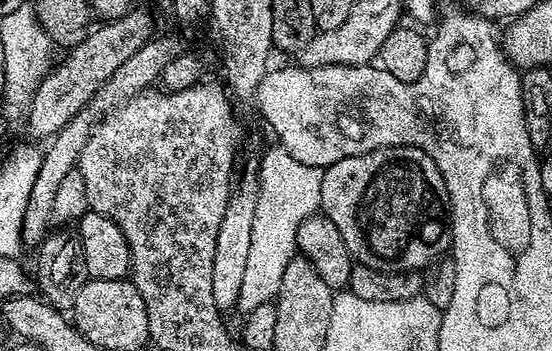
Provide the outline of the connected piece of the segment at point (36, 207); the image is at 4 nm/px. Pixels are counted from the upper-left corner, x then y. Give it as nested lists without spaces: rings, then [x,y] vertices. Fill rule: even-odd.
[[[162,34],[162,37],[159,35],[149,40],[144,46],[140,46],[140,50],[136,50],[136,54],[128,58],[128,62],[123,62],[112,74],[112,78],[108,78],[104,86],[100,86],[100,90],[96,90],[96,94],[88,98],[86,105],[45,145],[40,170],[36,176],[36,183],[32,186],[32,194],[28,200],[22,223],[22,242],[27,249],[37,249],[51,231],[52,205],[54,205],[56,190],[59,189],[60,182],[67,177],[68,172],[77,169],[80,154],[101,120],[109,112],[115,112],[122,104],[128,103],[132,97],[157,85],[168,62],[182,55],[184,45],[182,45],[181,38],[170,35],[174,34]]]

